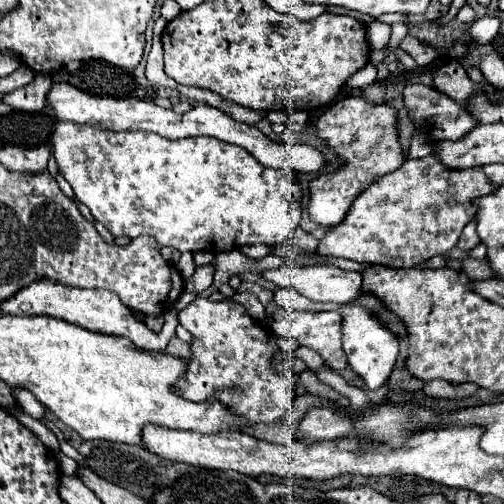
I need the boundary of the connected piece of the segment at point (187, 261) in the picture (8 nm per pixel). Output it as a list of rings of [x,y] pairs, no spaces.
[[[182,252],[176,270],[182,274],[182,278],[186,278],[190,272],[194,272],[194,262],[192,262],[192,254],[190,252]]]

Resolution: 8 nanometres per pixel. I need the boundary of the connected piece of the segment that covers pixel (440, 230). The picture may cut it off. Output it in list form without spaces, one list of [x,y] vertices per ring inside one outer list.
[[[434,154],[406,160],[396,172],[378,178],[354,200],[346,218],[330,228],[316,252],[390,268],[412,268],[436,254],[452,250],[462,228],[476,214],[472,200],[490,192],[494,192],[494,184],[490,184],[480,168],[454,172],[440,164]]]

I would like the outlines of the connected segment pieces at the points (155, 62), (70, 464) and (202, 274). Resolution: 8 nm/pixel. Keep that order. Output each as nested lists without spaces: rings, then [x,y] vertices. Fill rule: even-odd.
[[[154,36],[154,44],[152,44],[152,50],[148,54],[148,62],[146,62],[146,78],[150,84],[156,84],[156,86],[164,86],[164,88],[170,88],[170,90],[176,90],[176,82],[170,80],[170,76],[166,76],[164,72],[164,60],[162,60],[162,42],[160,42],[160,36]]]
[[[58,454],[58,464],[60,464],[60,470],[62,470],[62,474],[70,474],[70,476],[74,476],[76,474],[76,460],[72,460],[72,458],[68,458],[66,454]]]
[[[200,266],[196,268],[196,272],[184,280],[184,290],[190,294],[200,294],[204,290],[208,290],[212,286],[212,276],[214,276],[214,268],[208,266]]]

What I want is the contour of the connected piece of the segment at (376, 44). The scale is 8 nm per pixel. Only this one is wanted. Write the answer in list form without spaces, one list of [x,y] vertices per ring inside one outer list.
[[[370,22],[368,24],[368,42],[372,50],[384,50],[390,40],[390,26],[380,24],[380,22]]]

